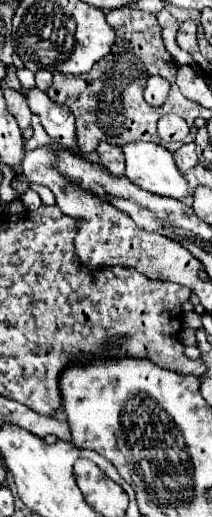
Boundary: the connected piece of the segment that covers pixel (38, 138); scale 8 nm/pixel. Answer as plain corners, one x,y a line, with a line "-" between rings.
33,116
33,124
31,124
31,128
33,128
35,134
33,134
31,140
25,142
25,152
31,152
33,148
43,146
43,144
51,144
51,138
47,136
47,132
43,130
43,126
41,126
41,122
39,122
39,116

